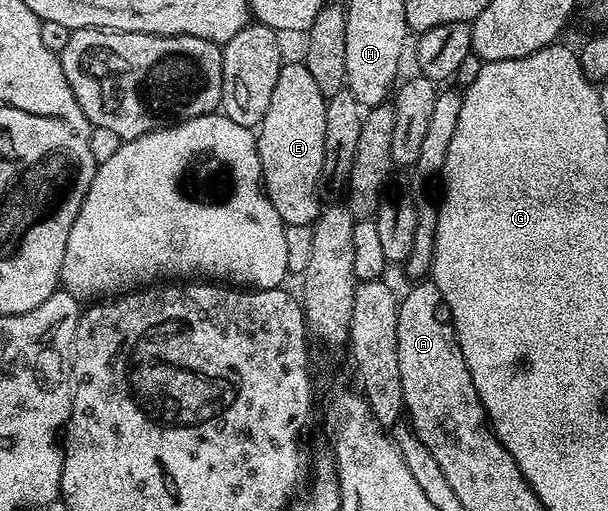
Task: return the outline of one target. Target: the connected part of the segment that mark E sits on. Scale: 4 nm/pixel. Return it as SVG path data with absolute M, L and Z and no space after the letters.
M283 62L280 77L276 77L276 89L272 89L272 101L268 101L268 113L264 113L256 128L266 196L287 227L313 225L324 206L323 200L318 200L318 182L326 171L326 101L327 96L320 93L305 62Z

